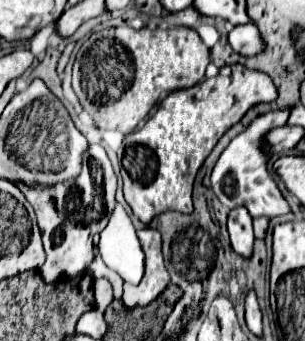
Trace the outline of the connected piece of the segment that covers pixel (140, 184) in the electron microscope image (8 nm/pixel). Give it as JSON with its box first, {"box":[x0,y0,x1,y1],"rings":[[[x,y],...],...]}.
{"box":[123,65,277,223],"rings":[[[227,65],[217,77],[205,79],[191,89],[171,93],[155,115],[143,127],[125,137],[123,167],[129,179],[123,179],[123,195],[133,215],[149,223],[163,211],[191,213],[191,189],[195,175],[211,153],[219,137],[255,105],[277,99],[277,89],[267,73],[247,69],[243,65]]]}

